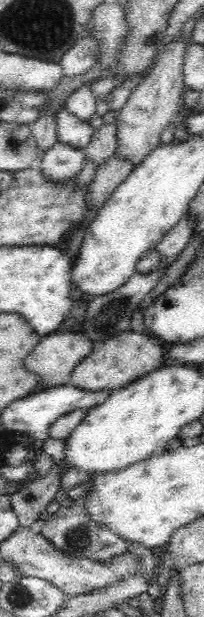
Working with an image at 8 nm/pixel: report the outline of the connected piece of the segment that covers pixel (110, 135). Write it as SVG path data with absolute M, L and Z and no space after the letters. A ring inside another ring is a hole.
M118 111L107 117L98 130L94 130L91 142L84 149L86 160L94 164L102 164L115 154L117 147L117 132L115 118L119 115Z

